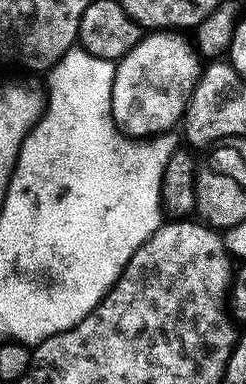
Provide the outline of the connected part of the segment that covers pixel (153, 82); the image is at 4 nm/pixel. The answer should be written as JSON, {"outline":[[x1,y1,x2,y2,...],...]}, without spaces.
{"outline":[[156,29,141,37,130,49,130,53,119,59,116,63,116,76,112,82,112,115,121,131,132,137,155,137,171,132,172,126,175,123,177,126,183,120,202,74,201,56,193,44,192,47,175,30]]}

